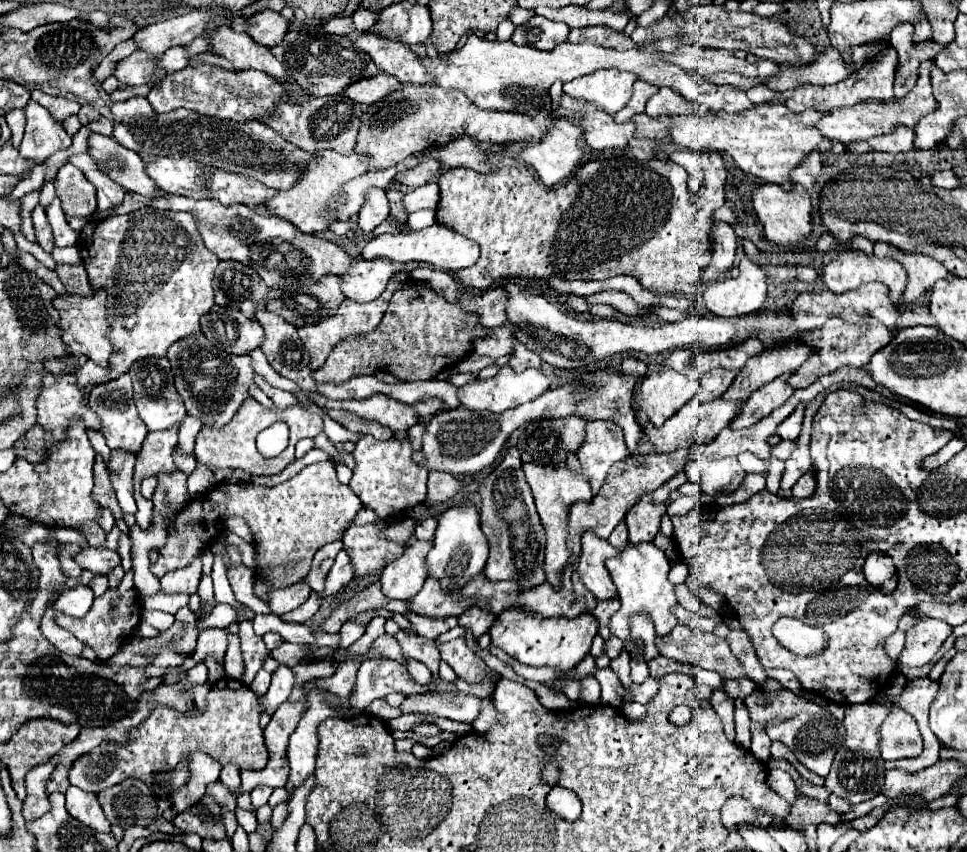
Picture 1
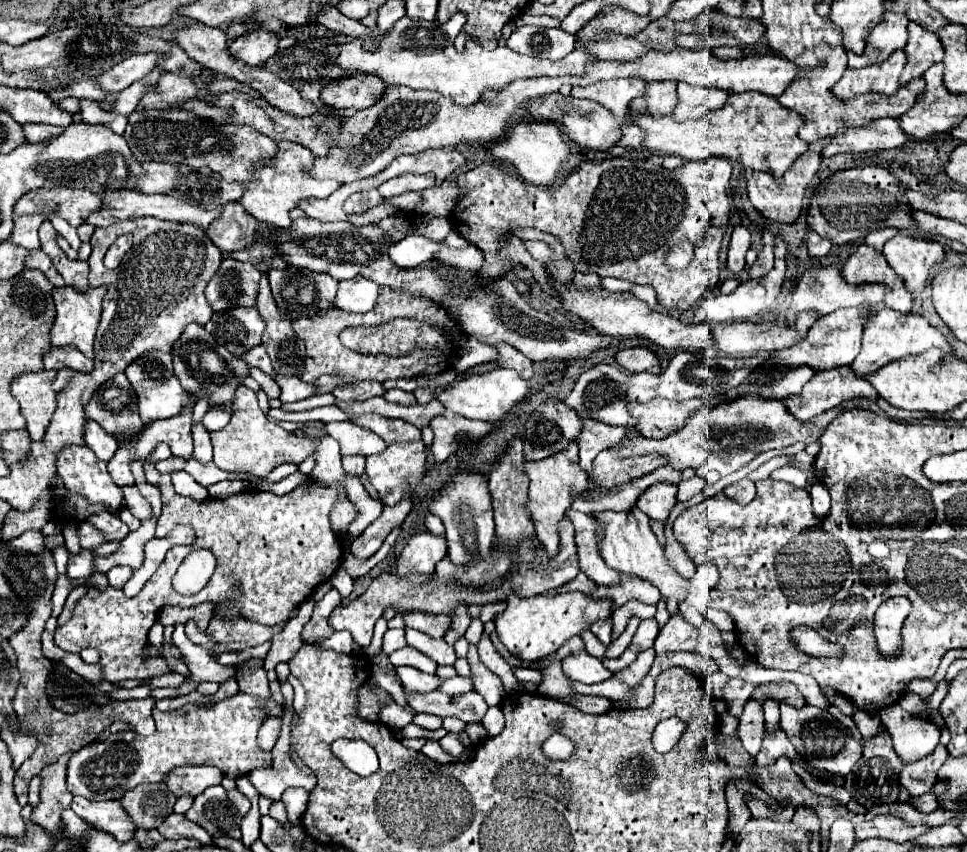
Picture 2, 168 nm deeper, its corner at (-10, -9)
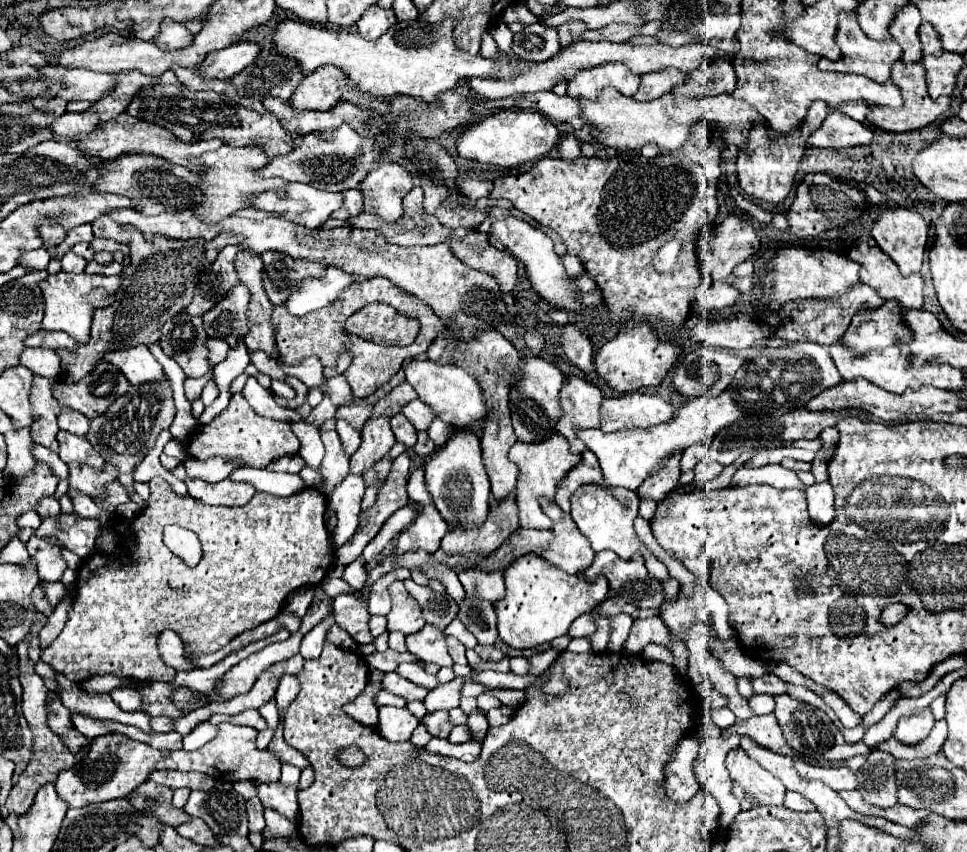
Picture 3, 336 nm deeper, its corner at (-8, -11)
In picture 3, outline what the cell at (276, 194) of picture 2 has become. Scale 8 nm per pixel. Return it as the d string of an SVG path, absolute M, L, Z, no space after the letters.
M225 145L217 151L201 155L201 159L207 165L207 171L201 175L201 179L203 179L201 189L203 189L205 201L203 201L203 207L197 207L195 211L201 213L201 217L207 219L207 221L215 223L215 221L221 221L221 219L233 215L239 209L249 207L251 199L255 195L265 193L265 191L275 191L279 197L285 197L287 181L283 181L279 177L269 177L267 179L259 173L259 169L263 169L263 165L267 165L267 161L271 161L271 157L267 153L263 153L263 149L259 149L259 147L253 147L253 145L247 145L247 147Z

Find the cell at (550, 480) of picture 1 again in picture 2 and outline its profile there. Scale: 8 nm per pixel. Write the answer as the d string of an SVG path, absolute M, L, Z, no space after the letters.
M569 443L567 449L563 449L561 453L557 455L549 455L545 459L539 459L539 461L525 461L525 471L531 479L531 485L529 485L529 499L525 503L531 519L533 519L533 525L535 525L535 533L537 533L537 539L541 539L543 547L547 549L549 555L557 555L557 549L559 549L559 535L557 535L557 525L559 525L559 519L563 519L565 511L571 507L573 503L573 497L571 497L571 491L577 489L577 491L585 491L587 489L587 483L589 483L589 475L587 471L583 471L579 467L579 457L577 457L577 443Z

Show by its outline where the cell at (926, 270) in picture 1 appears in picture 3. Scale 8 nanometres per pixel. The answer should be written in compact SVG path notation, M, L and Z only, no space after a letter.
M903 207L885 209L881 213L881 219L873 225L871 235L877 241L877 245L881 247L881 251L887 253L895 261L895 265L899 267L901 273L905 273L905 277L921 271L921 265L923 265L923 259L925 259L927 241L929 241L929 231L927 231L927 223L923 221L923 217L919 213L903 209Z

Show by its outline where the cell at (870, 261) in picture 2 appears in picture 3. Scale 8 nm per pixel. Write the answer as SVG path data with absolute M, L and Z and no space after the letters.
M879 247L869 251L851 249L851 259L861 265L861 283L873 287L885 301L897 301L901 307L919 309L923 303L923 279L921 275L903 277L889 257Z

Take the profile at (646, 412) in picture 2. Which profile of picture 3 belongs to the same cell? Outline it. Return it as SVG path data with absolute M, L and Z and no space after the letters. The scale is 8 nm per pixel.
M639 391L603 401L601 431L625 429L653 429L655 425L675 419L677 409L657 395L643 395Z

